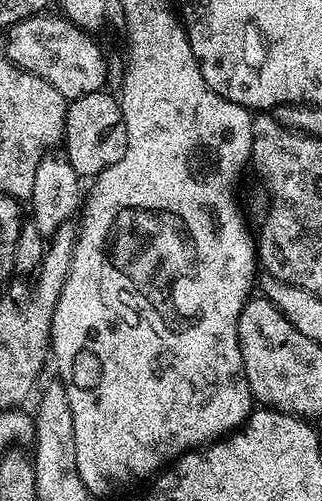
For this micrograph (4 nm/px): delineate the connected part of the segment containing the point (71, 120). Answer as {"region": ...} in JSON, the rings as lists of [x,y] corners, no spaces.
{"region":[[[100,90],[70,100],[65,109],[63,155],[69,161],[69,165],[77,171],[78,176],[82,178],[96,178],[100,172],[107,170],[107,166],[115,166],[115,162],[119,162],[119,158],[123,158],[123,154],[127,150],[127,126],[123,122],[121,105],[118,97],[114,93],[112,96],[107,91]]]}

